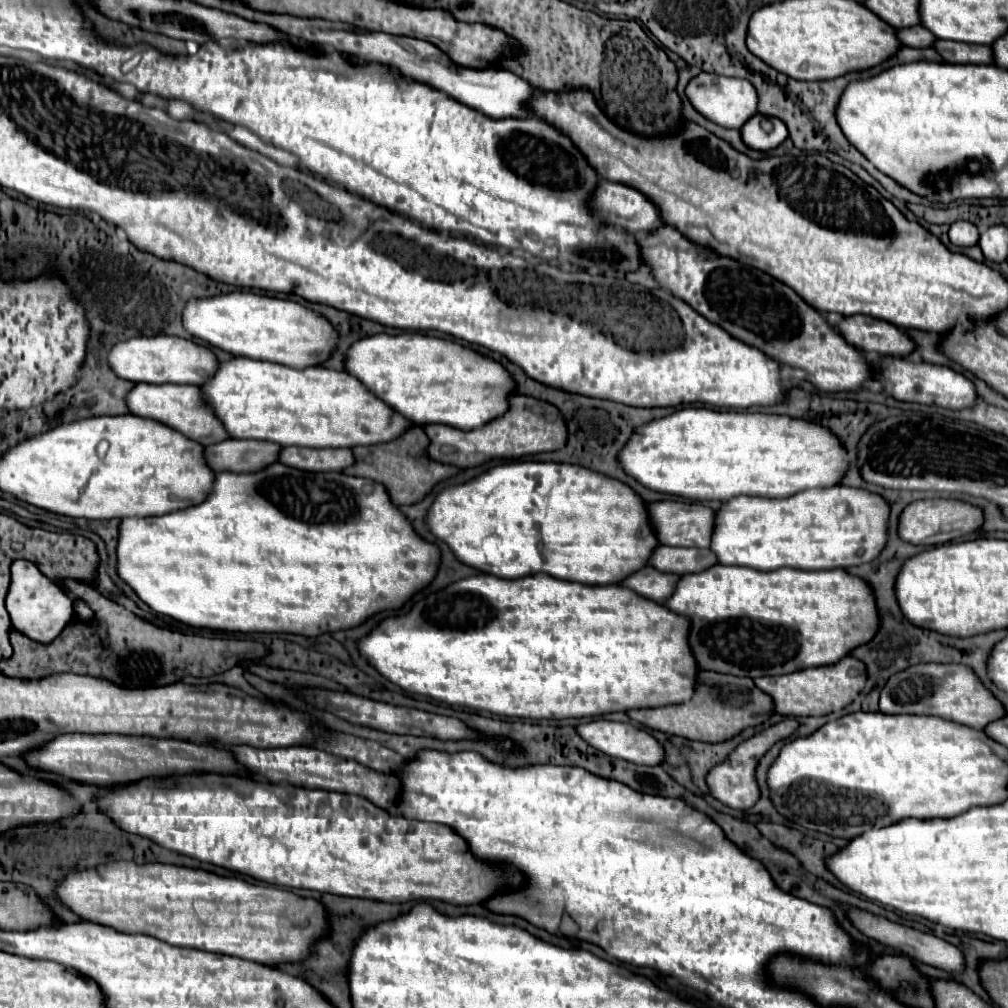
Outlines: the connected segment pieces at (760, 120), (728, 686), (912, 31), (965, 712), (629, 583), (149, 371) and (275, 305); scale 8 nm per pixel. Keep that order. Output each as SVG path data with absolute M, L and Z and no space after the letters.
M755 114L741 126L743 142L753 150L771 150L779 146L787 136L787 126L773 116Z
M699 672L695 694L685 704L647 708L647 710L629 710L627 714L633 720L653 730L683 736L689 740L723 742L723 740L731 740L733 736L737 736L749 726L763 724L775 714L775 710L773 710L773 698L763 690L759 690L751 678L739 678L739 676L717 674L717 672Z
M911 26L899 30L899 40L903 42L903 46L911 48L931 48L937 42L937 38L929 30L923 30L923 26Z
M917 664L891 676L881 692L879 708L885 714L941 716L979 730L1005 716L1003 704L985 688L973 668L963 664Z
M645 566L643 570L631 574L627 580L623 580L621 584L635 590L637 594L645 596L645 598L651 598L659 604L663 604L673 592L675 592L675 586L679 582L679 574L665 574L665 572L659 572L655 570L653 566Z
M153 336L153 338L131 338L127 342L119 342L109 352L109 364L117 376L131 382L147 382L147 384L197 384L215 374L215 366L219 364L213 350L195 344L193 340L183 340L177 336Z
M231 292L193 300L183 312L183 324L193 336L231 352L233 356L279 362L291 368L323 364L331 358L339 342L337 330L323 314L313 312L293 300L259 296L253 292Z

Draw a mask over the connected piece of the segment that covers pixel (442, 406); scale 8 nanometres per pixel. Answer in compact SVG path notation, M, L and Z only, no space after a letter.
M405 332L399 336L377 334L377 336L363 338L349 348L345 366L349 374L359 378L385 404L389 404L393 410L401 412L409 420L417 424L437 422L437 424L455 426L459 430L475 430L491 422L491 418L499 418L499 414L507 410L507 394L515 394L517 390L513 376L493 358L483 356L453 340L423 336L417 332Z

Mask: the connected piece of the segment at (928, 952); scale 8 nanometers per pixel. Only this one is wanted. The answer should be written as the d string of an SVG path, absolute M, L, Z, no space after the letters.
M841 904L841 908L845 910L847 918L851 920L851 924L853 924L859 932L863 932L865 936L869 936L869 938L873 938L873 940L877 940L877 942L881 942L881 944L885 944L885 946L891 946L891 948L901 950L901 952L907 954L909 958L915 958L915 960L919 960L919 962L925 962L925 964L943 968L943 970L947 970L947 972L959 972L959 970L963 968L963 964L965 964L965 962L963 962L963 954L961 954L953 944L949 944L949 942L945 942L945 940L941 940L941 938L937 938L937 936L933 936L933 934L919 932L919 930L915 930L915 928L911 928L911 926L903 926L903 924L897 924L897 922L891 922L891 920L887 920L887 918L883 918L883 916L875 916L875 914L871 914L871 912L865 912L865 910L855 908L855 906L849 906L849 904Z

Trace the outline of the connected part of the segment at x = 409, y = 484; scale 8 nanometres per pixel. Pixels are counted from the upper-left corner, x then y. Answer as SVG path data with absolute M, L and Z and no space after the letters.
M415 426L413 430L405 432L395 442L353 448L355 464L351 468L347 468L345 472L353 474L353 476L363 476L363 478L371 478L375 482L381 482L397 506L411 506L411 504L421 502L433 490L435 484L461 472L455 466L445 466L445 464L431 460L427 454L427 446L429 446L427 434Z

